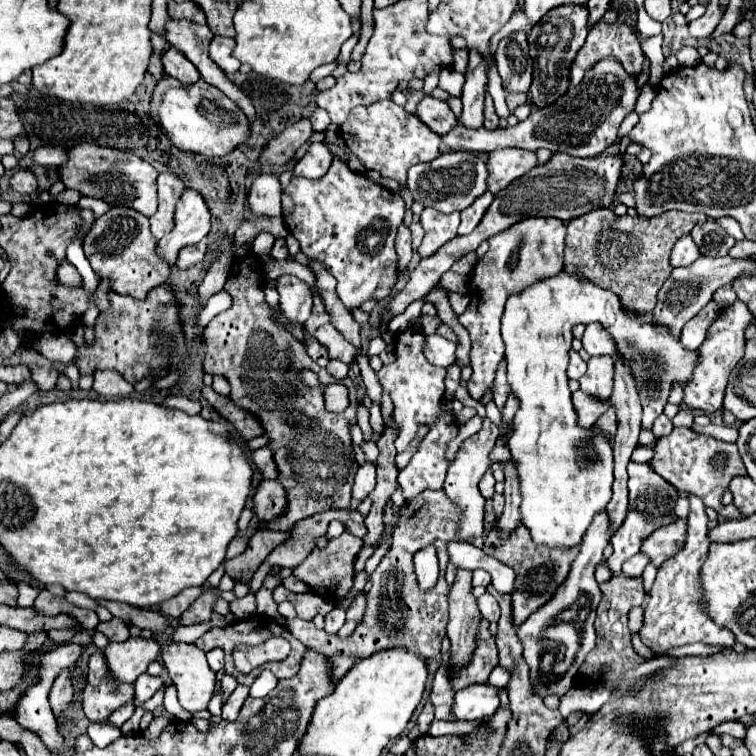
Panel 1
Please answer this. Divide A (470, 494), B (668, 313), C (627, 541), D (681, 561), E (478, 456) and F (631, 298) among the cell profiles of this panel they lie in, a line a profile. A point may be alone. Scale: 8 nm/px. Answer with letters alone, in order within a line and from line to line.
A E
B
C
D
F

